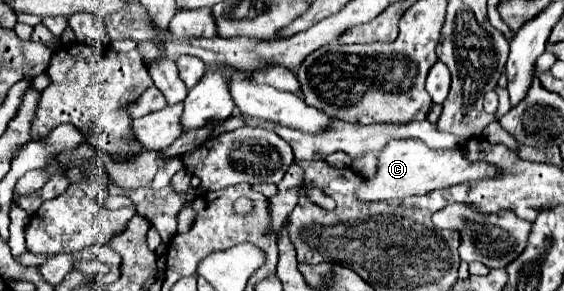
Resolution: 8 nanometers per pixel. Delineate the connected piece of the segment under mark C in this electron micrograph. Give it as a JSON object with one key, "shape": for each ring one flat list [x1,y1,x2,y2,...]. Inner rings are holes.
{"shape":[[393,140,387,142,385,150,377,154,377,174,373,178,363,178,363,186,357,190,357,200,363,202,379,202,379,200,395,200,407,196,421,196,439,188,449,188,465,180,481,180,493,178,497,174,495,166,485,162,469,162,461,148,451,150,433,150,417,140]]}

